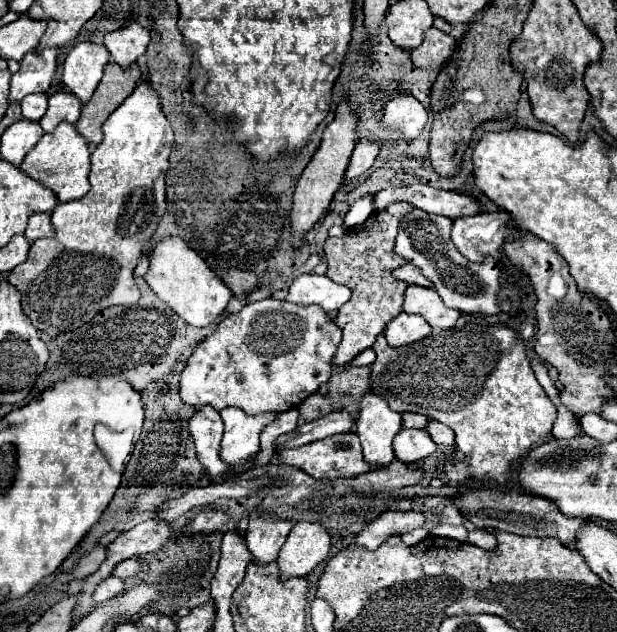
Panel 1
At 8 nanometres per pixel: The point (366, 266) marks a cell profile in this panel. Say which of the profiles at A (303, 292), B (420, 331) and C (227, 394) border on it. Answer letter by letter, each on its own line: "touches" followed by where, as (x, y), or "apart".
A: touches (340, 284)
B: touches (391, 320)
C: touches (338, 343)

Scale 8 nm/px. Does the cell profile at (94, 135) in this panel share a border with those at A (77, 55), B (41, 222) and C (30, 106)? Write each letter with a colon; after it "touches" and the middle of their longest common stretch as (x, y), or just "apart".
A: touches (97, 84)
B: apart
C: apart

